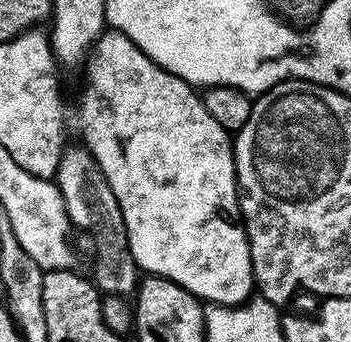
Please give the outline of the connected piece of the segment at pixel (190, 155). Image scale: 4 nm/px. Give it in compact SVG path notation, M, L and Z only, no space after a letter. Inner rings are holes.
M105 30L86 60L87 67L88 72L84 75L84 92L80 95L80 131L84 134L82 143L96 158L96 164L102 169L110 189L114 189L114 197L118 197L118 205L122 209L126 225L128 248L137 268L148 275L160 275L182 285L182 289L186 289L208 305L220 303L224 307L239 307L240 304L248 302L254 291L252 258L244 224L237 221L240 214L240 197L236 193L236 152L230 133L222 129L222 125L218 125L218 121L214 121L210 113L206 113L203 98L197 94L192 84L182 81L164 67L158 66L146 53L142 53L142 49L138 49L138 45L134 45L134 41L130 41L130 37L126 37L123 31Z

